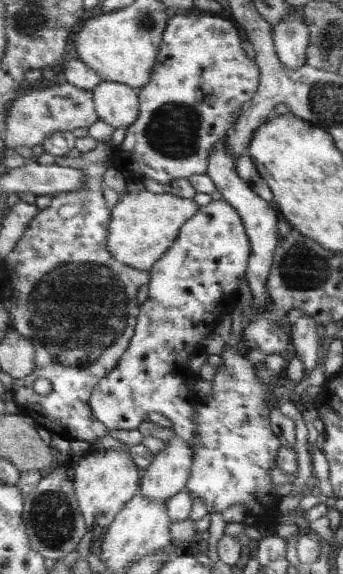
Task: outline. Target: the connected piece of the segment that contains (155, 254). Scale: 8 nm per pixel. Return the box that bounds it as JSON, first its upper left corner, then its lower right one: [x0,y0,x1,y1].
[108,189,199,272]

